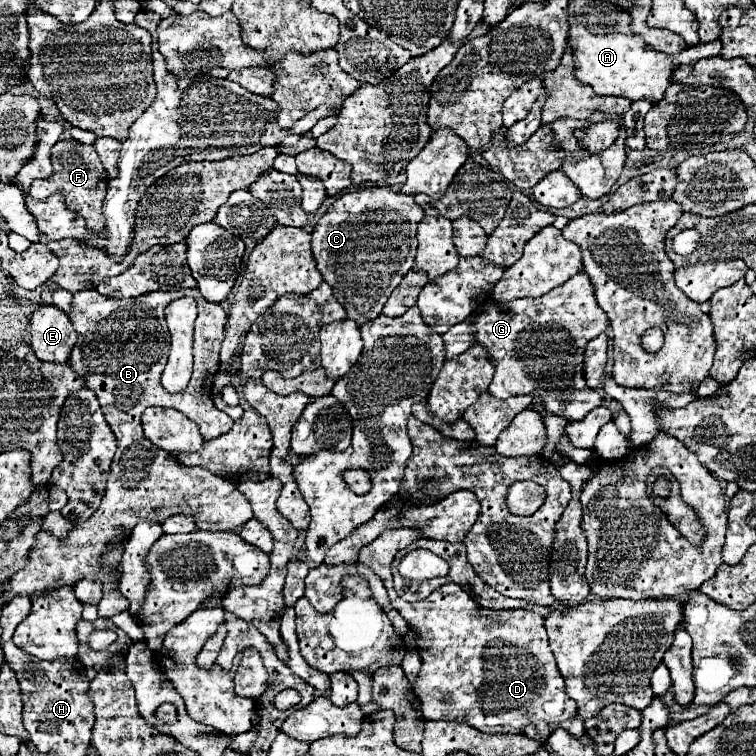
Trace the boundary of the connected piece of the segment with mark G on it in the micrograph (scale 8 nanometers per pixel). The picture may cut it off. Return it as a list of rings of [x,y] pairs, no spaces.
[[[578,272],[562,286],[542,298],[522,298],[512,302],[486,302],[486,310],[472,316],[476,344],[488,352],[496,368],[490,394],[504,398],[504,388],[520,388],[520,378],[538,378],[536,390],[548,414],[566,420],[582,420],[592,408],[604,404],[602,392],[584,382],[582,360],[586,344],[610,324],[606,312],[594,300],[594,286],[586,272]]]

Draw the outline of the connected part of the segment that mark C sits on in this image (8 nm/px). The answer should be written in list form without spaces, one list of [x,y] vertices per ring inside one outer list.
[[[360,188],[354,192],[340,194],[328,210],[322,214],[320,222],[312,230],[312,254],[318,266],[318,272],[332,286],[336,300],[348,312],[348,318],[358,326],[374,320],[382,314],[382,308],[392,294],[392,290],[400,284],[402,276],[412,268],[412,260],[416,256],[416,228],[424,218],[422,208],[414,202],[412,196],[394,192],[392,188]]]

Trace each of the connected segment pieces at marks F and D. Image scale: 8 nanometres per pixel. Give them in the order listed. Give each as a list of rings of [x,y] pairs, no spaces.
[[[58,140],[52,146],[52,154],[50,154],[52,166],[58,172],[52,172],[48,178],[38,178],[32,182],[30,186],[30,196],[34,200],[46,200],[52,194],[62,194],[64,196],[64,204],[82,214],[88,224],[90,230],[94,232],[102,232],[104,230],[104,216],[102,216],[102,200],[106,194],[106,184],[108,184],[108,174],[102,166],[102,162],[98,160],[98,154],[94,150],[94,146],[90,144],[82,144],[78,140]]]
[[[386,528],[386,532],[382,532],[376,540],[372,540],[370,544],[366,544],[362,550],[360,550],[360,556],[358,556],[358,562],[372,568],[384,582],[386,590],[388,590],[388,596],[390,596],[390,602],[392,606],[408,620],[410,628],[420,636],[420,644],[418,644],[418,652],[420,652],[420,658],[422,658],[422,670],[418,674],[418,678],[414,680],[412,684],[412,690],[414,694],[418,696],[420,700],[420,709],[426,720],[466,720],[470,726],[474,726],[476,730],[480,732],[486,732],[486,734],[520,734],[524,732],[524,728],[534,722],[534,720],[544,720],[544,722],[562,722],[562,720],[568,720],[572,716],[576,716],[576,706],[574,706],[574,700],[566,696],[564,692],[564,680],[562,680],[562,674],[558,672],[558,666],[556,666],[556,660],[554,660],[554,654],[550,652],[550,642],[548,642],[548,636],[546,636],[546,628],[544,628],[544,618],[536,612],[530,612],[530,610],[490,610],[490,608],[482,608],[478,606],[460,586],[456,584],[444,584],[440,586],[438,590],[434,590],[428,598],[420,600],[420,602],[406,602],[406,600],[400,600],[400,596],[394,592],[392,588],[392,572],[390,572],[390,562],[392,558],[396,556],[398,550],[406,548],[410,542],[418,540],[420,538],[420,532],[416,532],[414,528]]]

